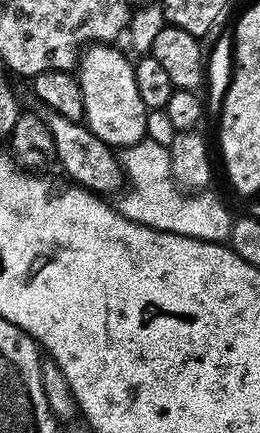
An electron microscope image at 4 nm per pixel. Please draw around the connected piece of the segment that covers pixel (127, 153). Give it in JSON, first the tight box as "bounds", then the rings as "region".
{"bounds":[116,136,233,243],"region":[[[147,136],[136,145],[123,147],[118,154],[124,170],[126,189],[116,202],[124,218],[158,231],[174,232],[207,242],[225,243],[231,237],[233,217],[210,190],[182,191],[171,176],[169,147],[157,144]]]}

